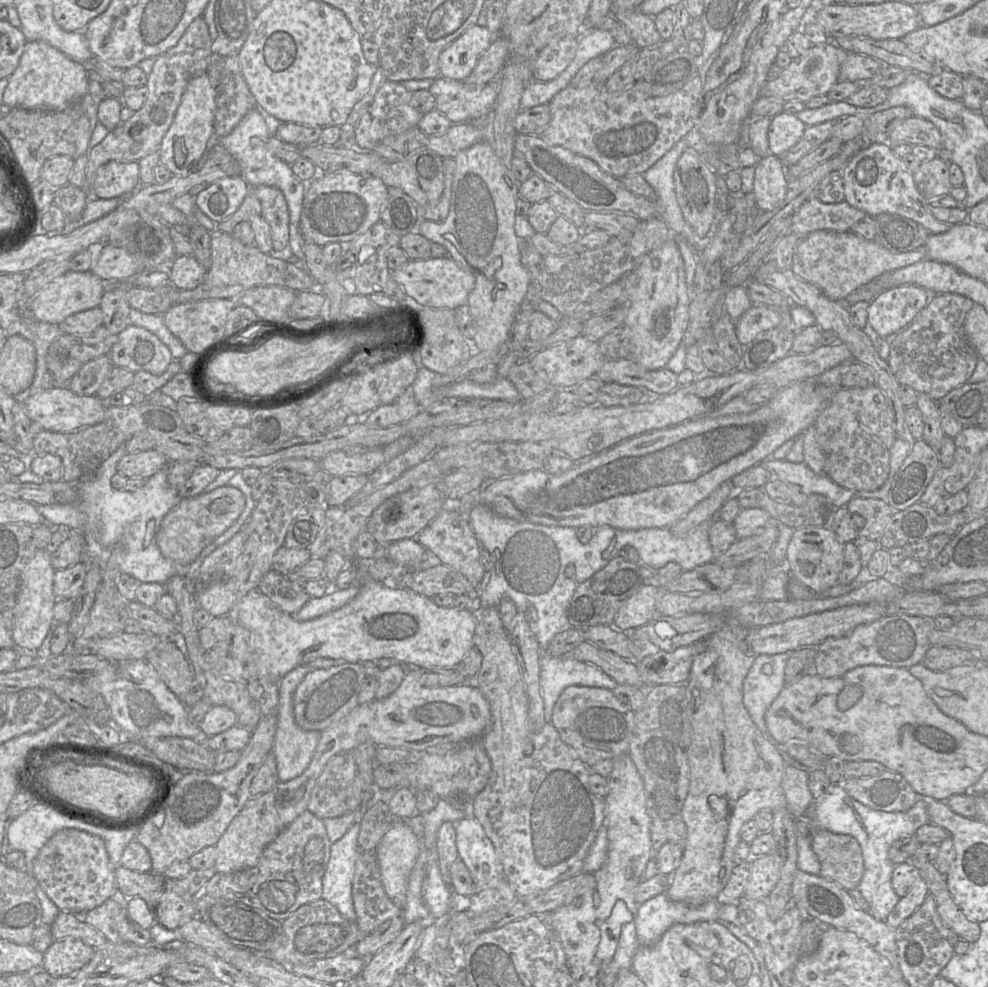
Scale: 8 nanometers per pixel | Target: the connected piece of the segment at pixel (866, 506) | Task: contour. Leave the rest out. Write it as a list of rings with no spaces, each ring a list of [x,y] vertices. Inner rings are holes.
[[[856,495],[845,507],[851,514],[858,514],[865,519],[864,527],[859,529],[859,537],[877,541],[887,529],[895,512],[886,501]]]

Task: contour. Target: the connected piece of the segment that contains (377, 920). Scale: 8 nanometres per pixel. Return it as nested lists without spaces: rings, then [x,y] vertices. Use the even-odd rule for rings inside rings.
[[[385,802],[370,806],[360,822],[357,841],[355,871],[352,880],[352,900],[356,918],[350,921],[327,900],[307,903],[299,907],[282,923],[282,942],[266,956],[281,965],[307,964],[316,960],[332,958],[347,950],[377,930],[383,923],[395,917],[403,917],[403,908],[397,906],[386,894],[380,874],[376,849],[382,837],[394,826],[396,817]]]

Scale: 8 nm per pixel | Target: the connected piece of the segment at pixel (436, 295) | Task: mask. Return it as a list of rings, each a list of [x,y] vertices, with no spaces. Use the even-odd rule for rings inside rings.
[[[447,258],[408,260],[392,270],[391,277],[403,288],[406,295],[420,306],[438,309],[455,310],[466,304],[475,284],[472,273],[463,270],[455,261]]]

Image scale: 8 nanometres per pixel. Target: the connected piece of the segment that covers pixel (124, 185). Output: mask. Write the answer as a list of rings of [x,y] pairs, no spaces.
[[[109,161],[97,170],[92,191],[98,198],[110,199],[134,192],[141,185],[136,161]]]

